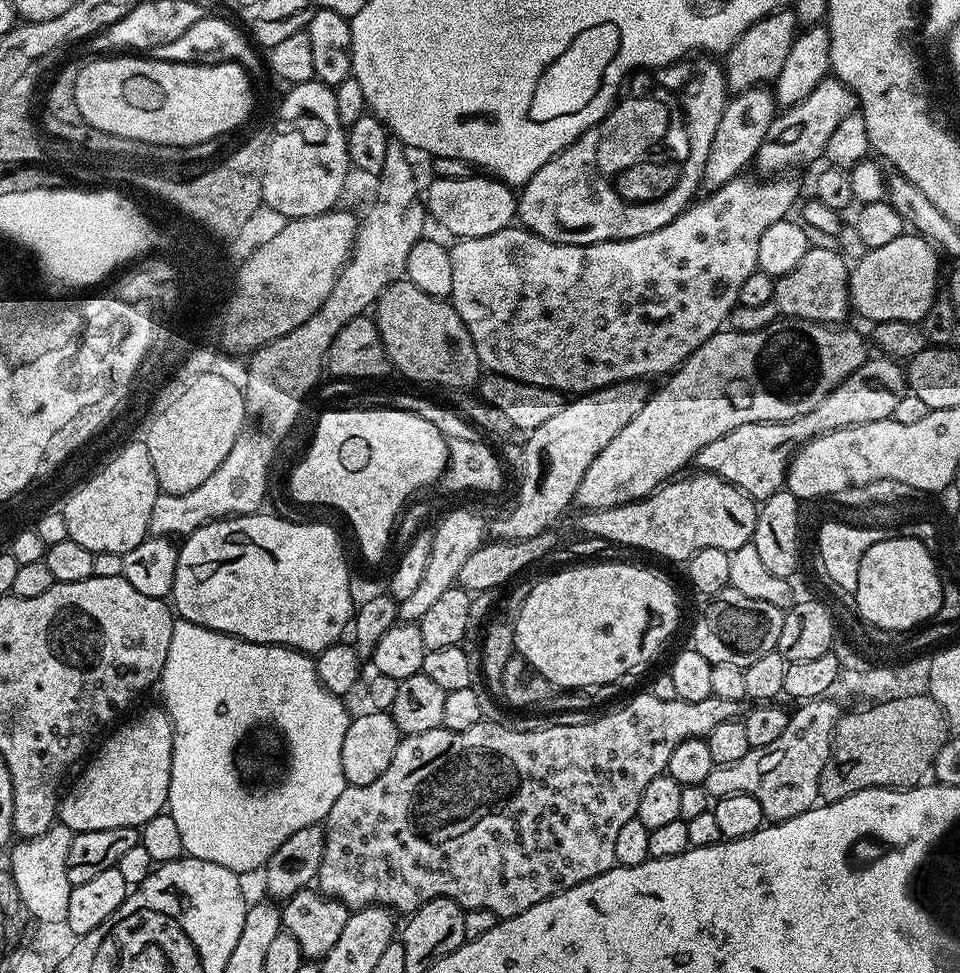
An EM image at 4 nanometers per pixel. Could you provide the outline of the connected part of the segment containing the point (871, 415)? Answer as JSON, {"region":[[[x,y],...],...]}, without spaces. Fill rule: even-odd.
{"region":[[[869,358],[858,370],[854,370],[845,380],[810,414],[802,414],[793,420],[779,420],[773,424],[747,424],[722,434],[715,442],[702,446],[694,461],[697,469],[712,472],[757,502],[771,498],[785,487],[788,474],[788,462],[795,451],[807,440],[833,432],[839,428],[858,426],[866,422],[878,422],[892,417],[898,407],[898,398],[906,394],[906,372],[899,363],[889,358]]]}

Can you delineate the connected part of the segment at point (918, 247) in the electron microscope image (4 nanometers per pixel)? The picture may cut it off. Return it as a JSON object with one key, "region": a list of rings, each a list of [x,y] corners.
{"region":[[[905,234],[894,238],[894,242],[889,242],[887,246],[878,246],[877,248],[869,248],[865,254],[865,257],[862,258],[857,264],[851,265],[850,271],[848,273],[848,298],[851,304],[851,307],[854,309],[855,315],[856,312],[860,316],[865,316],[866,319],[870,320],[869,322],[890,322],[891,320],[906,320],[913,322],[923,321],[924,315],[930,310],[930,306],[934,302],[938,291],[938,285],[936,283],[941,283],[942,272],[940,276],[940,260],[938,257],[937,249],[933,247],[929,241],[925,240],[923,236],[919,234]]]}

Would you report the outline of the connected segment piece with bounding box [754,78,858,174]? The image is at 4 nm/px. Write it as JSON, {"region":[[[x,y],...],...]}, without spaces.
{"region":[[[825,78],[802,102],[791,104],[773,119],[770,130],[756,151],[754,168],[760,174],[784,174],[791,164],[808,164],[811,160],[820,160],[824,154],[826,142],[830,142],[830,134],[834,134],[834,126],[842,122],[852,112],[857,111],[856,96],[841,80]]]}

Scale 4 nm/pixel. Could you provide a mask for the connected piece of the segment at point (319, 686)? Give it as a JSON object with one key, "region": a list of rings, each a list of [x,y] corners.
{"region":[[[177,619],[170,638],[170,650],[166,654],[166,666],[158,681],[159,688],[164,695],[162,707],[172,720],[172,777],[166,808],[182,833],[182,846],[187,855],[226,866],[237,874],[245,874],[255,868],[263,869],[274,850],[278,850],[278,846],[282,846],[290,834],[302,830],[302,826],[320,824],[327,818],[330,806],[338,802],[338,794],[342,794],[346,786],[342,774],[342,738],[346,738],[350,715],[345,701],[328,691],[318,678],[316,661],[309,653],[283,648],[281,644],[255,644],[224,632],[215,632],[206,626],[198,626],[189,620]]]}

